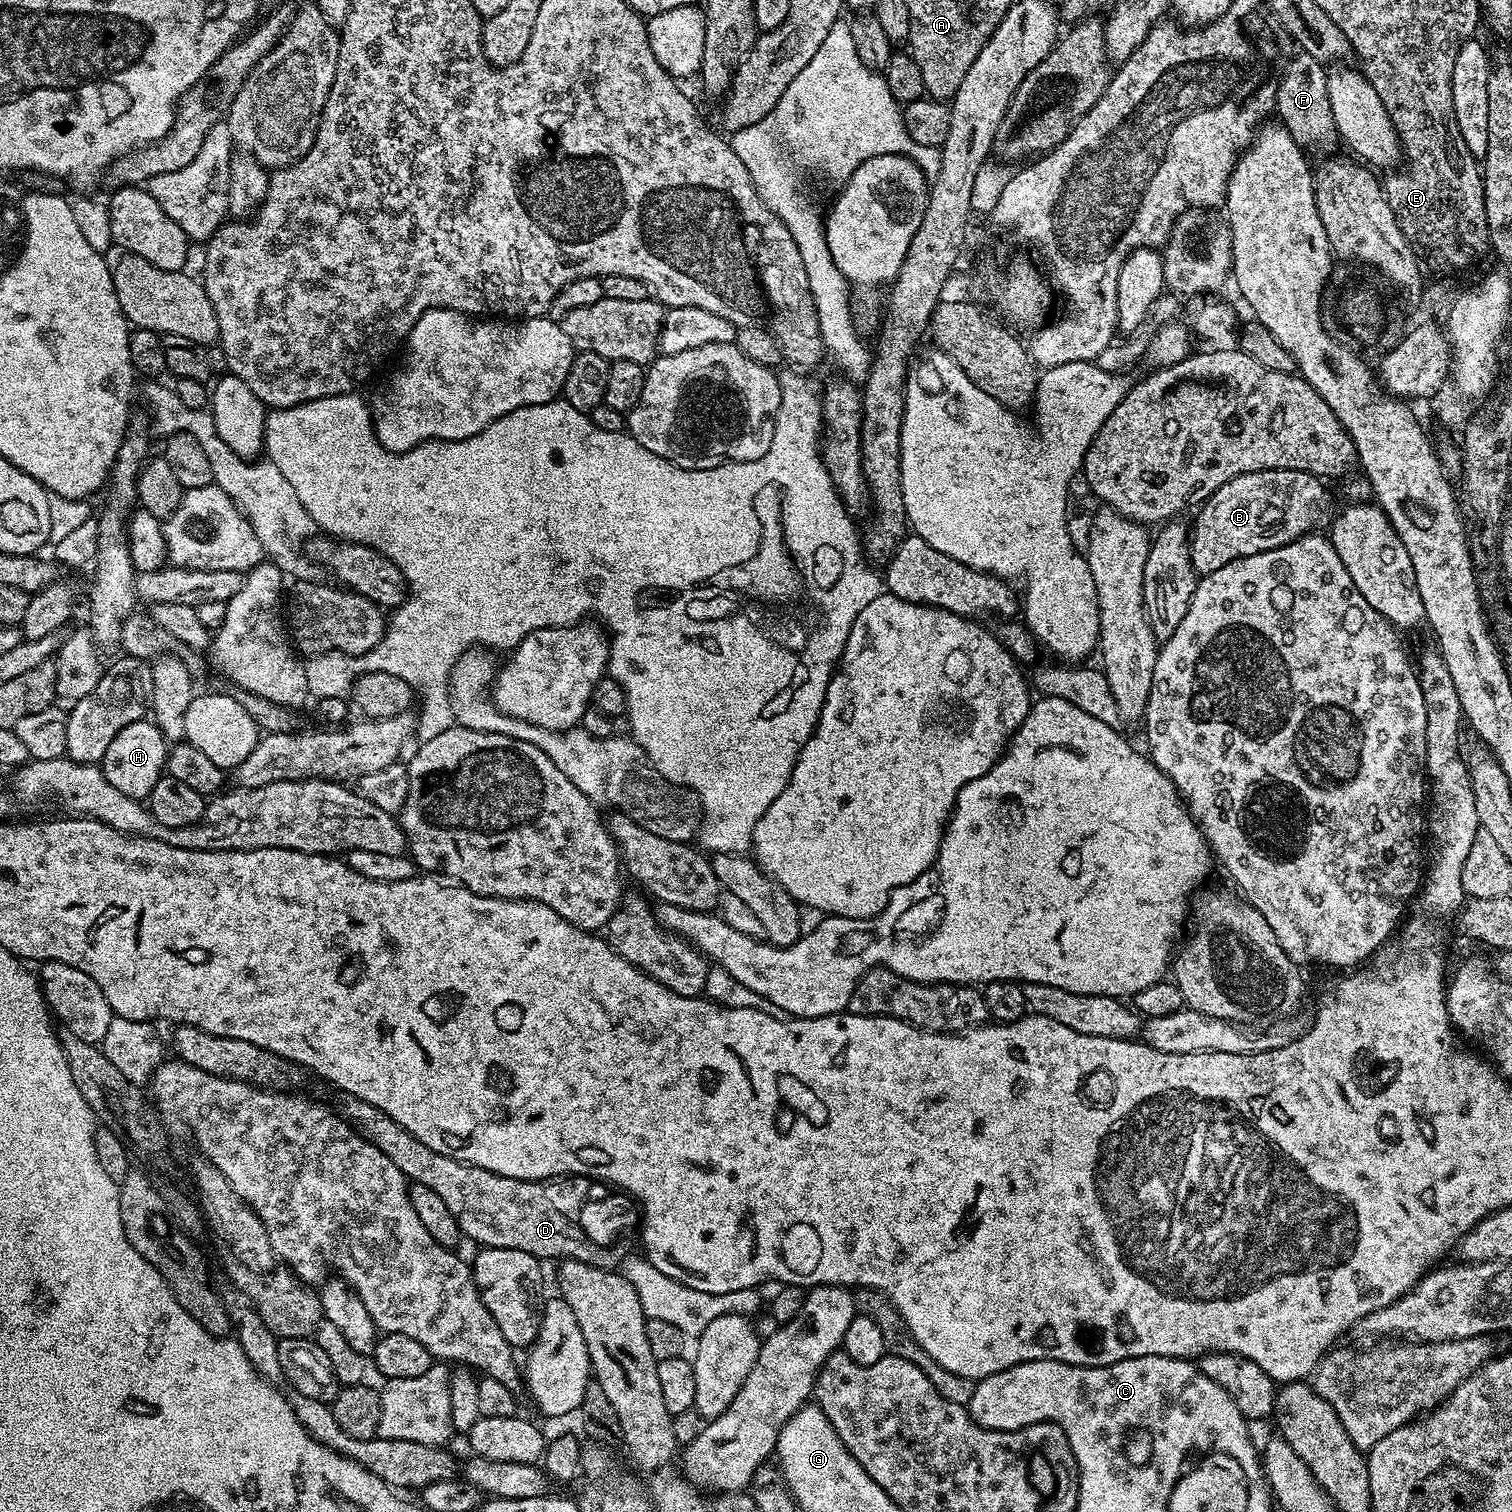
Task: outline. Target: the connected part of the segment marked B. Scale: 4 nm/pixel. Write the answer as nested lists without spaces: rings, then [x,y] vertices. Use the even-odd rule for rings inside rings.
[[[1296,469],[1247,472],[1226,482],[1201,508],[1190,530],[1190,554],[1195,572],[1208,575],[1240,557],[1250,557],[1288,545],[1313,533],[1332,518],[1332,500],[1321,477]]]

